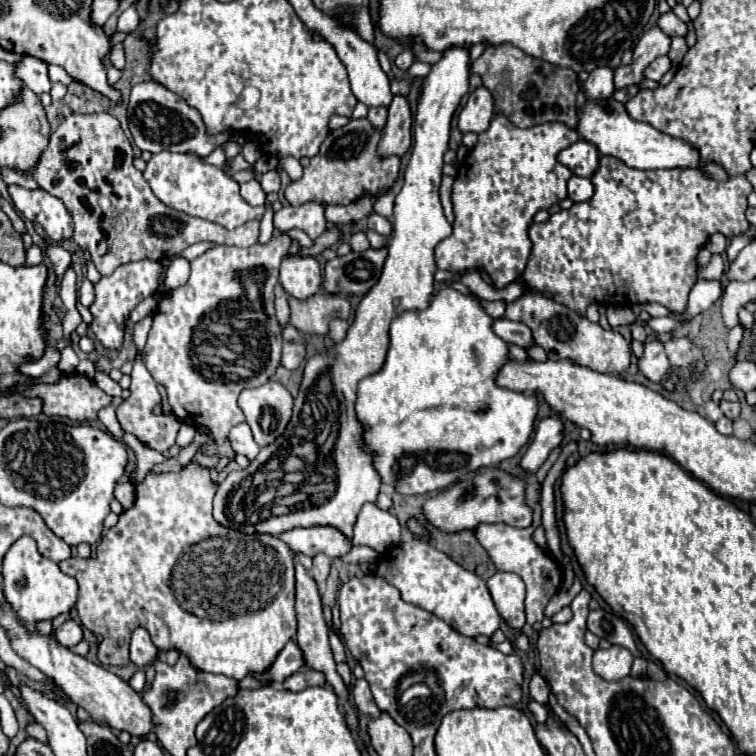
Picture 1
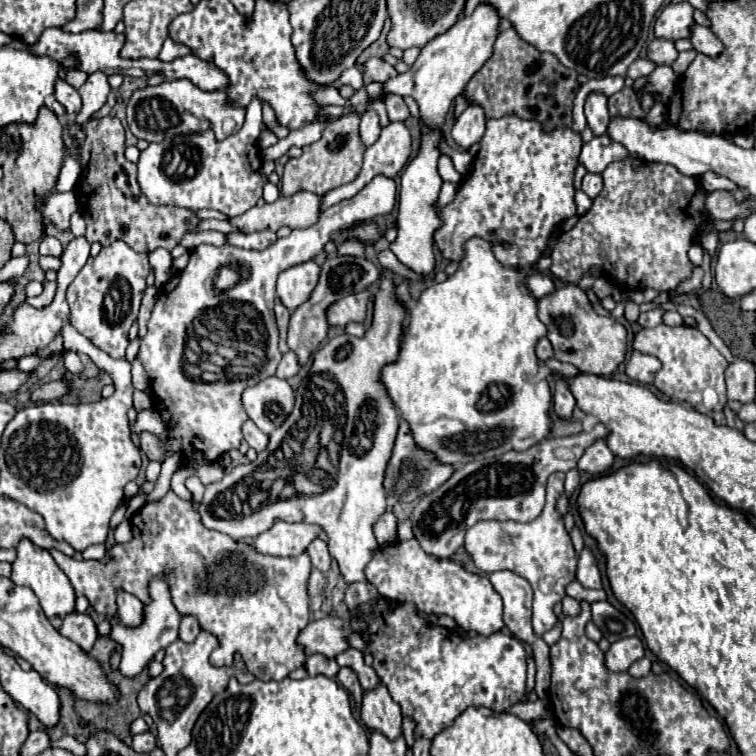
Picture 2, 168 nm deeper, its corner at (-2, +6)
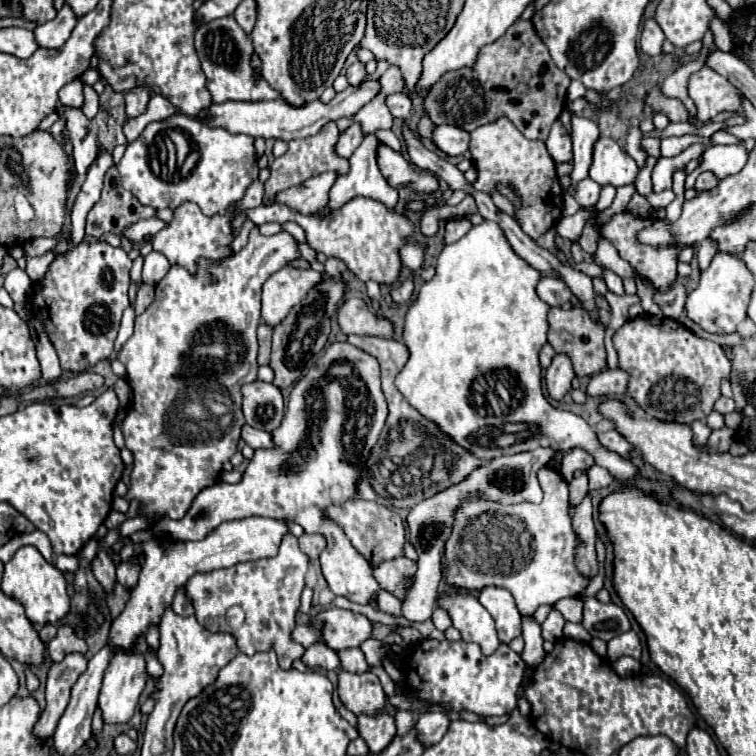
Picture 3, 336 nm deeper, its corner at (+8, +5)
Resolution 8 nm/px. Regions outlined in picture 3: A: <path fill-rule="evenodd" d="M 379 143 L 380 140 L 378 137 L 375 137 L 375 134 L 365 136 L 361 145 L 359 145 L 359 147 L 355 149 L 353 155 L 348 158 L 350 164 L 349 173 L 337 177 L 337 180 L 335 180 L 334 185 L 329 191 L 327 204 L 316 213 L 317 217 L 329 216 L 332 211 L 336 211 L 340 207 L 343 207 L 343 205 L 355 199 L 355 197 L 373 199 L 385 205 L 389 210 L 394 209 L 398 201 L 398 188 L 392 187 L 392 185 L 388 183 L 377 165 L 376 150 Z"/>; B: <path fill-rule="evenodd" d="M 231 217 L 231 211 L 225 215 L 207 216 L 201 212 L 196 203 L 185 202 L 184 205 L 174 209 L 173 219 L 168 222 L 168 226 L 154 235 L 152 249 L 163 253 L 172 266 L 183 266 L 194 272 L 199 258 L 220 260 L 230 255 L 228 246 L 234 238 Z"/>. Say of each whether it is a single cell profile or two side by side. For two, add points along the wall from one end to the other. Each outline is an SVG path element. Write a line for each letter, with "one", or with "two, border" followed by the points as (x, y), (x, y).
A: one
B: one

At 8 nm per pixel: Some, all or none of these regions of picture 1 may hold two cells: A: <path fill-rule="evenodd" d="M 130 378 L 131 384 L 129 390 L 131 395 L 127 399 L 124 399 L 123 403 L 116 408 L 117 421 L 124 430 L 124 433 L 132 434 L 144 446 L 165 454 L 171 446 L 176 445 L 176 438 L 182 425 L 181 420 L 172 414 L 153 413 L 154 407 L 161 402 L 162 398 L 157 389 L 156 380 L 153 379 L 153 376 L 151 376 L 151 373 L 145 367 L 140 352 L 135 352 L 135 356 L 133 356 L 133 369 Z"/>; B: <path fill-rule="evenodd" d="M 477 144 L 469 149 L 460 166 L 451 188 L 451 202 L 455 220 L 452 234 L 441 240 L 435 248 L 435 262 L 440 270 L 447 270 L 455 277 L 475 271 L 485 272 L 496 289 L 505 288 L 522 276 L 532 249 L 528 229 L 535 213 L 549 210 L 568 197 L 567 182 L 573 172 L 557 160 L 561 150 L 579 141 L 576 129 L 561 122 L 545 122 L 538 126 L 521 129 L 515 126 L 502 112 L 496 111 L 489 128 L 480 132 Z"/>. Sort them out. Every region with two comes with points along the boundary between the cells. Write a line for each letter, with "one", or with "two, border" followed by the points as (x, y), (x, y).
A: one
B: one

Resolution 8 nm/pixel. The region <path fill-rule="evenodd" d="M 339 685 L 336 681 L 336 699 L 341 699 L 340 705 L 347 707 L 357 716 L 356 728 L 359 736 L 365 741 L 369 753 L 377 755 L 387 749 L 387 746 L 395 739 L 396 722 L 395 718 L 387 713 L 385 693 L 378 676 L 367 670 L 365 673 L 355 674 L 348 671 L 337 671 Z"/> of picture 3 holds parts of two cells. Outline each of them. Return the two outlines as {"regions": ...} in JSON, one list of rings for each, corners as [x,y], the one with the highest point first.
{"regions":[[[[369,670],[360,674],[337,671],[336,675],[339,676],[339,685],[336,681],[336,699],[337,701],[341,699],[340,705],[347,707],[355,716],[376,716],[376,714],[385,710],[386,696],[377,675]]],[[[382,710],[376,716],[357,716],[356,728],[372,755],[385,751],[397,736],[395,718],[387,710]]]]}

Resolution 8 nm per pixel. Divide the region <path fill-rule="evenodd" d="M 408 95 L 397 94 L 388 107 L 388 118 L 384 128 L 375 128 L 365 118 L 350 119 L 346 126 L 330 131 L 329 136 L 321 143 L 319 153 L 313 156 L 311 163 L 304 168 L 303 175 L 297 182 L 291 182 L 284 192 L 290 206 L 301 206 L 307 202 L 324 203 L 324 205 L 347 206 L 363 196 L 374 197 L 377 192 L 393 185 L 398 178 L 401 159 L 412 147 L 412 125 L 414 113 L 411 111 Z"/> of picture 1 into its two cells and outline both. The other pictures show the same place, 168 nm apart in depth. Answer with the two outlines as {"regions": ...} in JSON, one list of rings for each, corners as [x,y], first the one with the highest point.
{"regions":[[[[397,94],[388,107],[388,118],[383,130],[378,151],[381,156],[403,156],[412,147],[412,125],[414,113],[411,111],[408,95]]],[[[367,117],[350,119],[346,126],[330,131],[329,136],[321,143],[319,153],[310,158],[311,163],[304,168],[302,178],[297,182],[292,181],[286,188],[284,196],[289,201],[289,205],[301,206],[307,202],[317,202],[324,203],[324,205],[347,206],[363,196],[373,198],[377,192],[392,186],[398,178],[401,159],[397,155],[383,157],[379,154],[378,147],[382,135],[383,130],[375,128]]]]}

